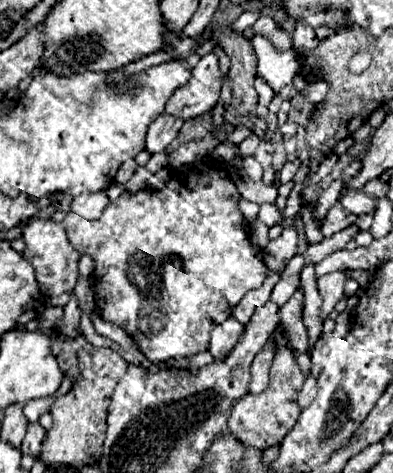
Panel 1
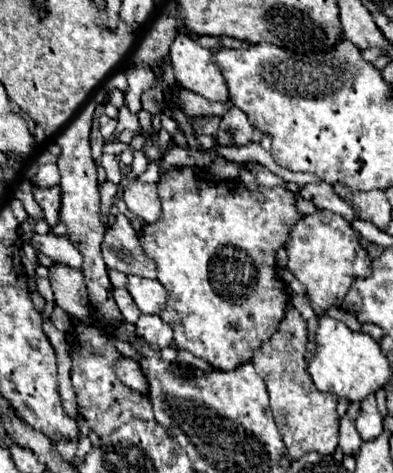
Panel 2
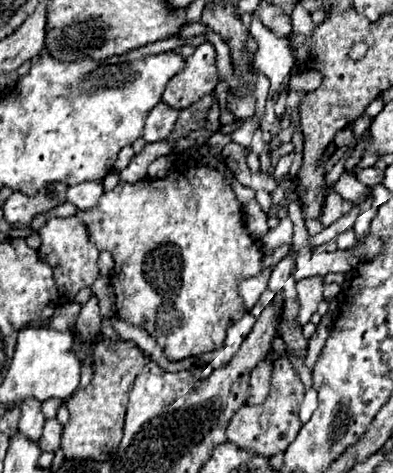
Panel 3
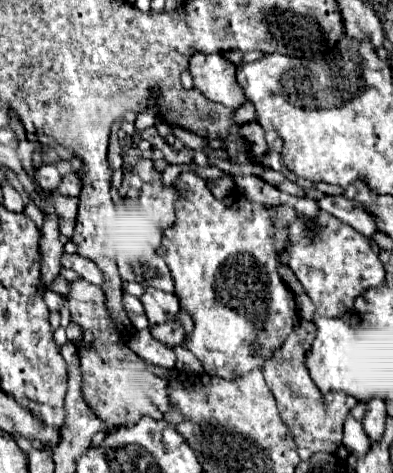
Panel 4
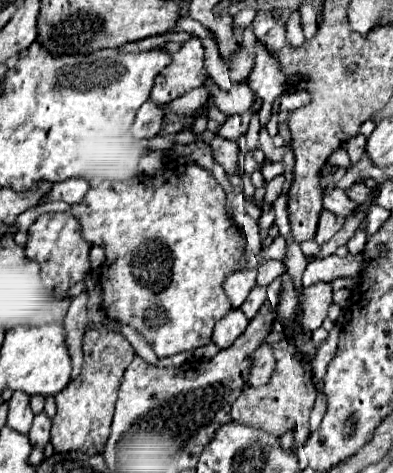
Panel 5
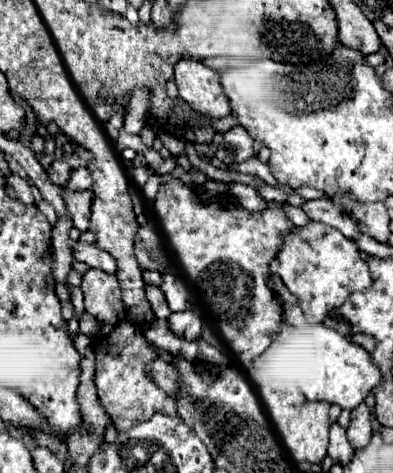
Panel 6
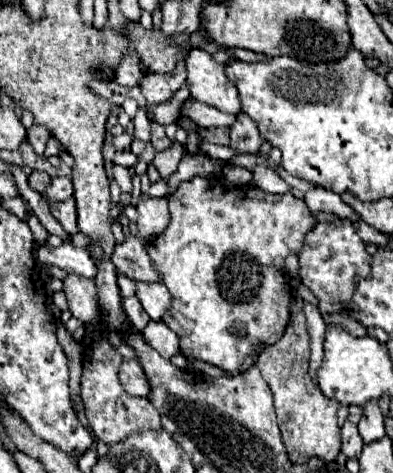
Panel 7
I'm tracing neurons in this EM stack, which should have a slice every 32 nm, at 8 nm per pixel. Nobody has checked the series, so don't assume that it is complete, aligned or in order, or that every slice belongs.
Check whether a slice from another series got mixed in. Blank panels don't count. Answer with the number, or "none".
none

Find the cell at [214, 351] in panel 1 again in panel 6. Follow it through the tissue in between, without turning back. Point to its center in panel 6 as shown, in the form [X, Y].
[186, 325]

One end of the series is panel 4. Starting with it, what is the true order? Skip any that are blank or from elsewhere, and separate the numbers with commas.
4, 6, 2, 7, 5, 3, 1

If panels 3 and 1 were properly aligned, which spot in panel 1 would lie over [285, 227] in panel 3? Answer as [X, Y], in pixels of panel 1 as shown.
[287, 238]

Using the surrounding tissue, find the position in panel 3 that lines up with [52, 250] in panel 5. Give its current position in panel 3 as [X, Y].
[62, 254]

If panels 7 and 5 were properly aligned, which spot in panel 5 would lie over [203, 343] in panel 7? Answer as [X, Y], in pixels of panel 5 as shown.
[187, 332]

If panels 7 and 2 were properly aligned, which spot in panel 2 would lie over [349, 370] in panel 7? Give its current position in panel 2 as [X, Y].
[345, 367]

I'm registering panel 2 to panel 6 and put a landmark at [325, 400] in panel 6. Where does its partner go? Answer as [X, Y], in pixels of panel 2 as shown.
[335, 390]

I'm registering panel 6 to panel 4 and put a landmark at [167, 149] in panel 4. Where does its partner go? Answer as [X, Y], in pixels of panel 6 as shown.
[153, 156]

